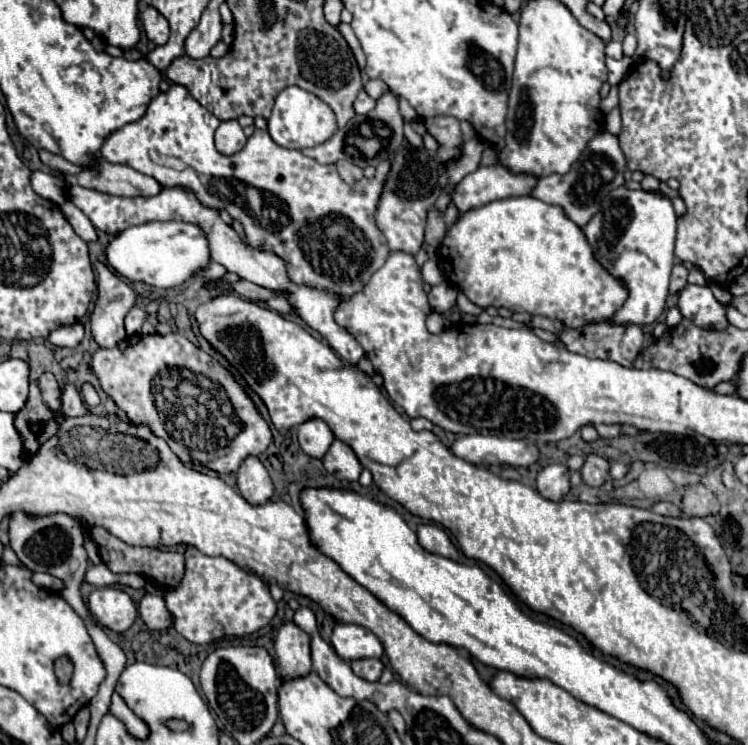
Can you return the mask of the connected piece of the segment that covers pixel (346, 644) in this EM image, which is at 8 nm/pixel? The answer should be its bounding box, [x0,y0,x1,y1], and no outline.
[331,623,385,661]

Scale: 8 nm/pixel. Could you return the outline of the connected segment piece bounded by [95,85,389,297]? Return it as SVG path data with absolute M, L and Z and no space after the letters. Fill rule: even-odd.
M171 85L169 91L153 97L147 113L139 121L111 133L105 139L103 147L95 153L95 159L129 165L135 171L157 179L163 187L179 185L191 189L203 205L227 209L229 215L243 225L245 235L253 247L273 249L279 257L285 259L291 281L307 283L317 289L331 291L339 297L351 297L361 291L389 255L387 241L375 225L375 209L379 203L385 173L389 173L389 161L377 165L377 175L373 179L363 179L357 185L347 185L339 177L335 165L319 165L317 161L305 157L299 149L279 147L263 129L255 129L242 151L225 157L215 149L213 143L213 135L219 123L221 121L195 97L191 97L191 93L183 85Z

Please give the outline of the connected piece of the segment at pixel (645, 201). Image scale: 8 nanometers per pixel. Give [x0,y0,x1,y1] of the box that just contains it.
[585,187,677,325]

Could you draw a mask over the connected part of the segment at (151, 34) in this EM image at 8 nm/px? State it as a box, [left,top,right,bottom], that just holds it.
[141,7,169,45]

